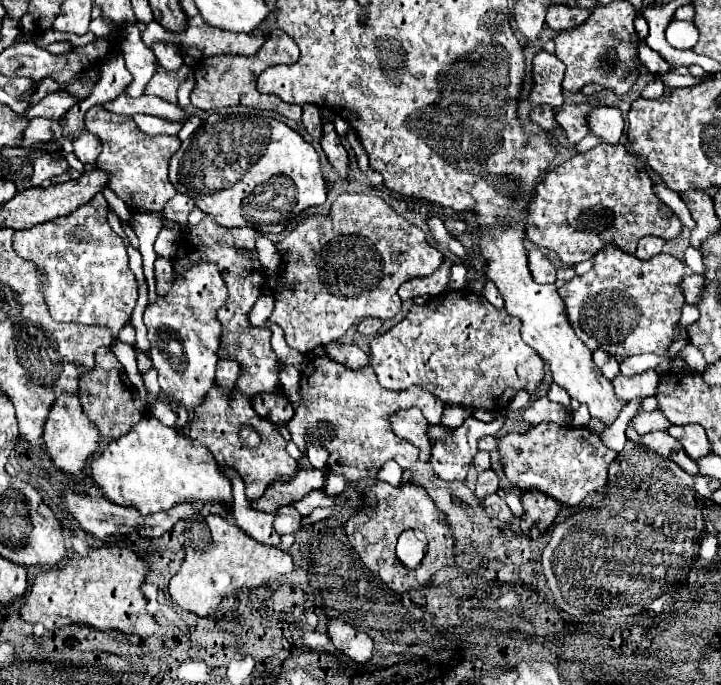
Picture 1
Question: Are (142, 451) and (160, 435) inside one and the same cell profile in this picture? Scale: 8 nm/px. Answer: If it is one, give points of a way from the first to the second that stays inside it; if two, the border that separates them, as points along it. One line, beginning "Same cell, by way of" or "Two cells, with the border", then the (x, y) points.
Same cell, by way of (152, 444)

